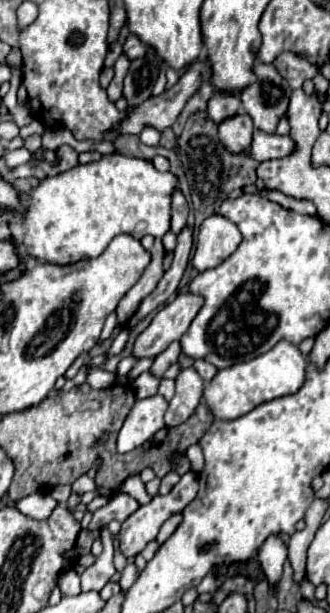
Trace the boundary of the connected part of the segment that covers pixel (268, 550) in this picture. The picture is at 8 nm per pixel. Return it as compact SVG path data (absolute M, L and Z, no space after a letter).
M270 535L266 545L258 549L258 561L270 583L276 583L282 577L282 567L288 559L288 547L278 535Z

